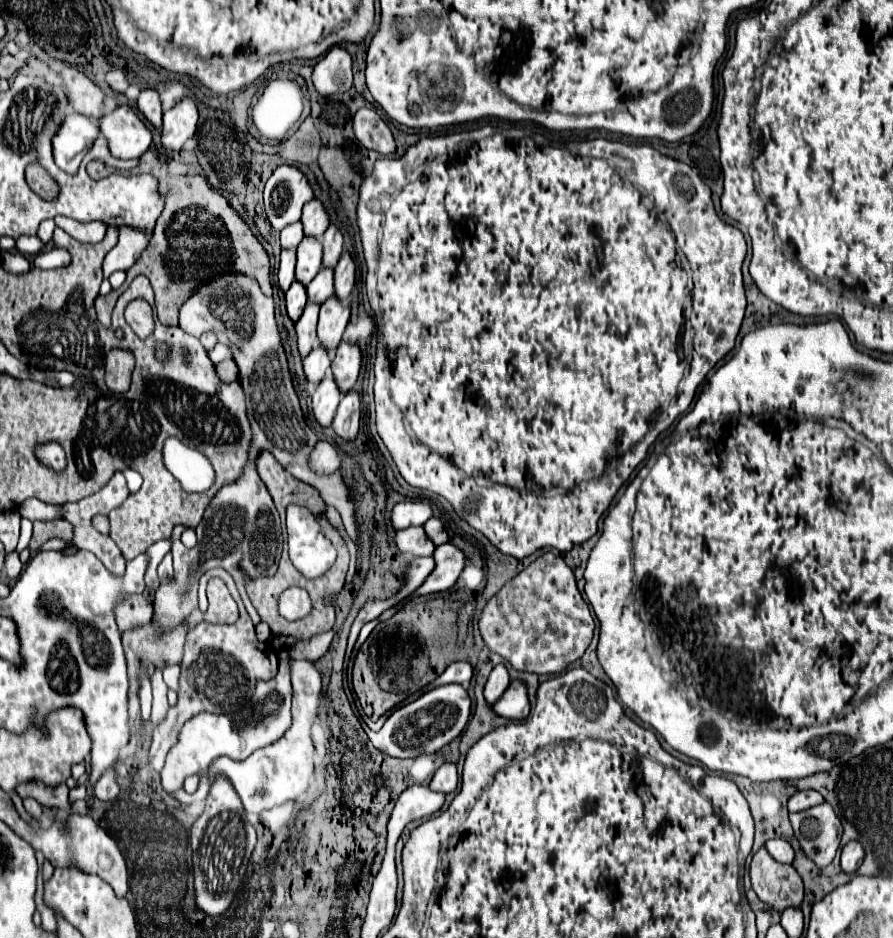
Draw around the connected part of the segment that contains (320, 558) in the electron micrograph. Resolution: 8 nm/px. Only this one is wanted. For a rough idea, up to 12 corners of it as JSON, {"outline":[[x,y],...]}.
{"outline":[[290,505],[286,527],[294,567],[324,575],[336,549],[308,509]]}

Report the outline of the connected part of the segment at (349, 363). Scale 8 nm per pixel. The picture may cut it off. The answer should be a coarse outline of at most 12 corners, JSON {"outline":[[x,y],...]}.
{"outline":[[342,341],[332,361],[340,393],[354,387],[362,353],[358,345]]}

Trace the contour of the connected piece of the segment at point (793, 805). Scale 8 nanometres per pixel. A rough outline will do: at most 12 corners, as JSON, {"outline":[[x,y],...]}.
{"outline":[[798,791],[788,799],[788,811],[798,813],[820,803],[818,791]]}

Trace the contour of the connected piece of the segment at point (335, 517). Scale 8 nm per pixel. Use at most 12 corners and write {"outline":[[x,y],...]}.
{"outline":[[326,505],[324,515],[347,544],[350,565],[344,588],[356,573],[356,547],[345,531],[338,511]]}

